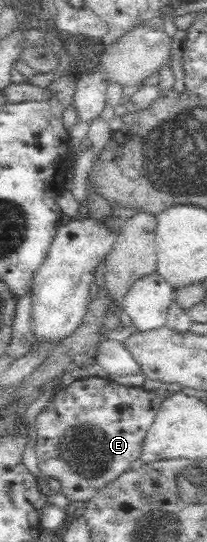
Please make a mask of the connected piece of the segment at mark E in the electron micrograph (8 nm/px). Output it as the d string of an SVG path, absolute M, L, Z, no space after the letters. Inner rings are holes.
M111 379L74 380L58 391L36 417L35 454L40 472L45 478L57 479L61 483L59 491L71 502L89 501L102 487L129 471L131 463L140 456L144 437L155 419L158 407L163 403L163 397L162 393L155 393L155 390L126 387ZM77 427L85 429L85 431L79 431L79 445L77 445L77 439L73 439L73 433Z

